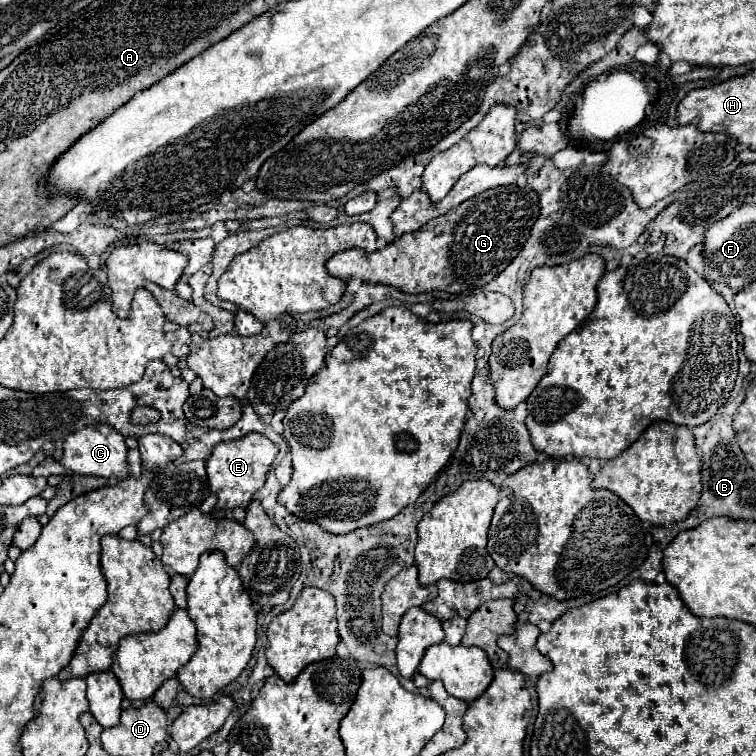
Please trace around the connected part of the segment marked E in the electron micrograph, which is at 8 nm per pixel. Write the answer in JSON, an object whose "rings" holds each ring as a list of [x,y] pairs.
{"rings":[[[252,432],[242,436],[240,440],[230,440],[230,442],[220,442],[214,446],[208,462],[206,462],[206,472],[208,472],[208,484],[210,492],[218,496],[218,508],[246,508],[248,502],[252,500],[254,492],[260,490],[266,482],[266,472],[270,464],[274,462],[278,454],[278,446],[268,440],[264,434]]]}

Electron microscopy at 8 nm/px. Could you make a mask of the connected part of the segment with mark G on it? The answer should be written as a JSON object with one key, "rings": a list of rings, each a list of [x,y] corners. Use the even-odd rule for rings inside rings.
{"rings":[[[498,186],[468,198],[468,202],[462,202],[460,206],[464,212],[448,212],[446,216],[436,218],[440,220],[440,228],[436,226],[436,238],[432,228],[434,222],[430,220],[420,230],[408,232],[386,244],[384,250],[376,250],[372,254],[364,254],[356,248],[338,252],[326,262],[326,270],[336,278],[360,278],[368,284],[394,286],[406,294],[434,290],[458,294],[486,286],[524,246],[524,240],[538,216],[538,194],[530,188]]]}

